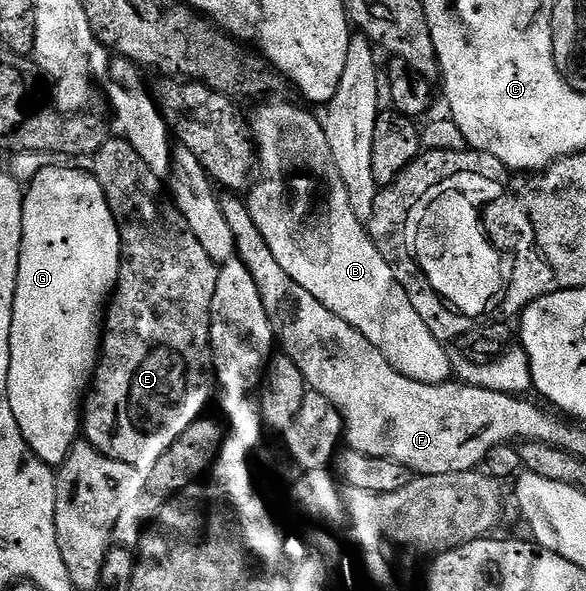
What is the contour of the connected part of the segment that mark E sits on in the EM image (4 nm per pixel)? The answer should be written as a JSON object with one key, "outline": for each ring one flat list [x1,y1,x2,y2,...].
{"outline":[[111,139,96,151,92,158,92,172,104,195,108,199,108,207,116,219,116,227,120,231,122,240,122,262,118,272,118,284,108,302,108,308,104,314,104,328,102,331,102,348,98,359,98,367,94,371,94,379,88,390,88,396,84,401,84,437,90,442,96,451,100,451,108,459,116,459,128,467,136,467,141,473,149,473,152,467,156,467,156,462,160,460,160,455,192,427,199,417,207,412,206,404,212,401,216,393,216,374,214,372,214,348,210,342,210,312,212,311,212,295,216,295,216,279,220,266,200,247,200,242,196,240,196,235,192,235,192,227,188,227,188,219,178,210,174,204,173,197,170,196,167,188,161,179,144,163,140,155,136,155,136,147,124,139]]}

